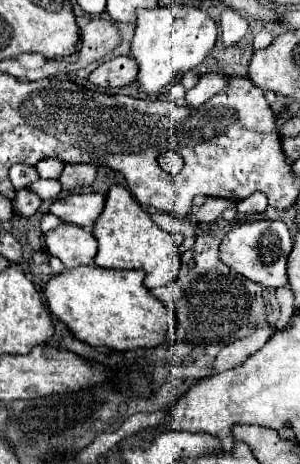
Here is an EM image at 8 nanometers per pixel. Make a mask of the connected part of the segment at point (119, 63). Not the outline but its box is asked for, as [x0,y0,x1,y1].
[89,57,139,87]

